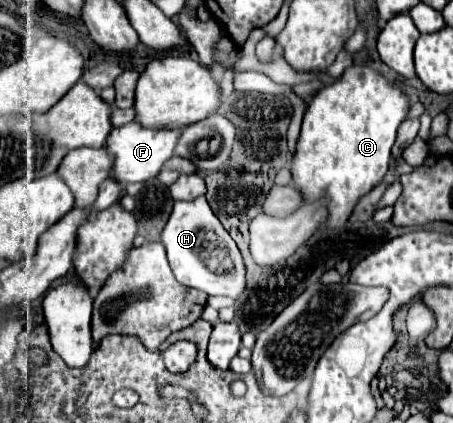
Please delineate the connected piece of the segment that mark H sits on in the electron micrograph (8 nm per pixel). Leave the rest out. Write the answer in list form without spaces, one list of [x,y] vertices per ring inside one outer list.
[[[204,196],[190,202],[174,202],[174,210],[162,230],[162,244],[168,254],[170,268],[178,282],[190,288],[204,290],[214,296],[238,298],[246,288],[246,266],[236,242],[224,230],[220,220],[210,210]]]

